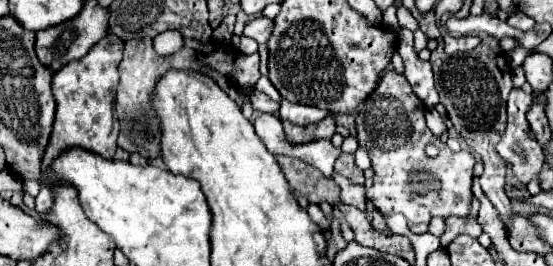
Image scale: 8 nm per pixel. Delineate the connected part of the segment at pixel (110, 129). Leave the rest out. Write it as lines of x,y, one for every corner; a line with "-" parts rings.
108,34
102,38
82,60
72,60
70,64
62,66
52,76
52,92
56,100
56,116
54,128
50,134
50,144
46,146
42,166
50,164
62,148
80,146
92,152
98,152
104,158
114,158
116,152
116,138
118,138
118,118
114,112
114,96
118,86
118,64
122,60
124,42

